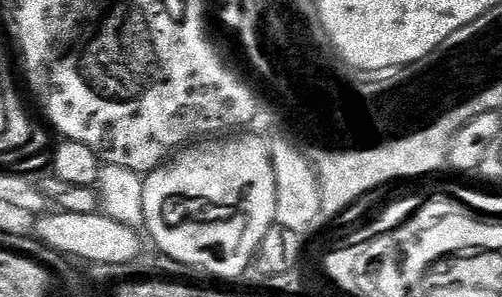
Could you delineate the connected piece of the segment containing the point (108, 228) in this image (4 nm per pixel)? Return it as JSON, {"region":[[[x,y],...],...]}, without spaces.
{"region":[[[52,211],[35,220],[37,240],[61,253],[63,256],[78,257],[87,264],[112,263],[126,264],[135,262],[141,256],[144,246],[140,243],[141,235],[126,224],[116,223],[111,217],[101,212],[92,215],[77,215],[72,212]]]}

